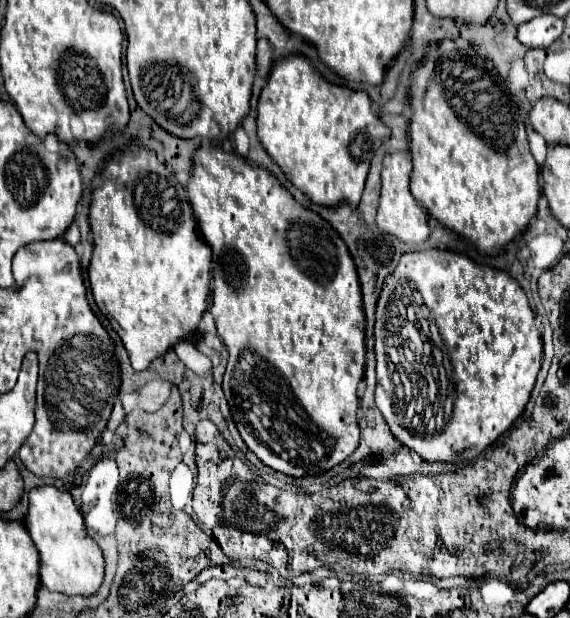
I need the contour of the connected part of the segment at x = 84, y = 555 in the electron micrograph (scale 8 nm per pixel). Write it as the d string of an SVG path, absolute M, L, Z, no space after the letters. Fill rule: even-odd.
M35 487L29 491L27 531L41 555L41 585L63 595L95 595L103 583L105 559L101 547L87 535L85 521L73 497L57 487Z

